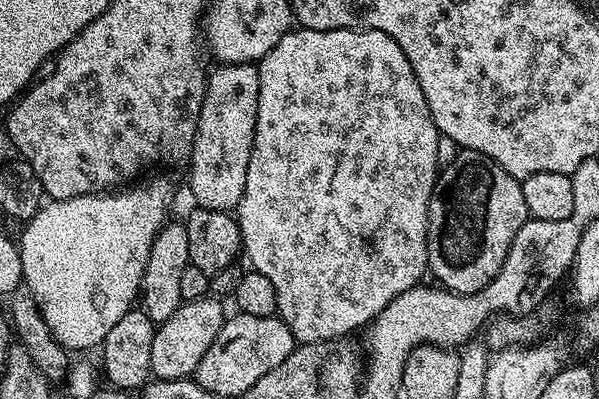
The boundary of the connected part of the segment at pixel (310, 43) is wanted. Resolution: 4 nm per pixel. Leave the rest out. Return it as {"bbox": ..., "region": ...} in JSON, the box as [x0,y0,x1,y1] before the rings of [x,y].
{"bbox":[235,27,439,344],"region":[[[298,27],[285,33],[279,42],[275,42],[273,49],[257,64],[259,74],[259,110],[255,118],[255,138],[251,146],[251,162],[247,162],[247,182],[245,183],[245,196],[239,201],[235,209],[237,224],[241,227],[241,247],[244,255],[249,255],[252,271],[271,278],[271,286],[275,286],[275,298],[277,299],[277,315],[288,326],[297,344],[310,344],[311,342],[323,342],[324,340],[340,340],[348,337],[349,332],[356,328],[364,329],[376,316],[399,294],[418,287],[422,283],[421,275],[426,275],[429,266],[429,199],[437,183],[439,165],[439,135],[435,122],[431,118],[431,110],[427,106],[427,98],[423,98],[423,90],[419,86],[419,78],[415,78],[415,70],[411,70],[411,62],[407,62],[407,54],[387,34],[383,34],[374,28],[358,30],[355,28],[340,28],[339,30],[311,30]]]}

